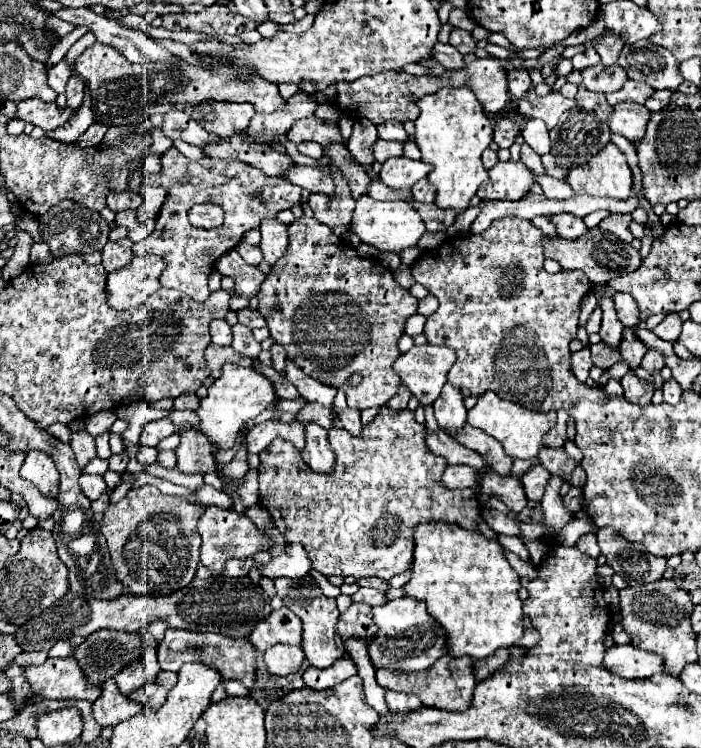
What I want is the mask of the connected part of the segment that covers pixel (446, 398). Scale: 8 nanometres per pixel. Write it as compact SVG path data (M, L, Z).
M445 384L439 398L433 402L433 410L439 428L449 432L451 436L455 436L465 426L467 408L463 406L463 396L459 388Z

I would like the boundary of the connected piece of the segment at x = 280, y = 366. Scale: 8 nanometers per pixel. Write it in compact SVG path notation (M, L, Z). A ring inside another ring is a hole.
M273 344L271 346L271 358L273 358L273 368L283 374L285 372L285 362L287 362L287 354L285 354L285 348L281 344Z

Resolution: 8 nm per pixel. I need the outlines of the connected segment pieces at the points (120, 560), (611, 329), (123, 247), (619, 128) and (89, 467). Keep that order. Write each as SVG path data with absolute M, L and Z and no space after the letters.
M149 484L131 488L121 502L105 510L99 528L107 540L115 574L127 594L167 596L193 580L201 546L197 520L203 510L199 504L191 504L179 496L167 496Z
M601 298L599 300L599 308L603 310L603 322L601 322L601 330L599 336L601 340L609 346L609 348L619 348L619 342L623 338L623 330L625 326L619 322L613 300L611 298Z
M123 238L117 242L107 242L101 254L103 254L103 268L107 272L115 272L115 270L127 266L127 262L131 262L133 242L129 238Z
M621 102L613 108L613 118L609 120L609 128L615 134L625 136L631 144L637 144L645 136L645 126L651 118L651 112L641 104Z
M95 457L85 466L83 470L81 470L81 473L103 475L107 470L108 460Z

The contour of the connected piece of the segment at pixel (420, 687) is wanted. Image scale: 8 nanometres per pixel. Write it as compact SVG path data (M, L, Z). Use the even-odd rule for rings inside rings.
M441 656L431 668L407 674L401 678L401 686L393 686L401 692L411 692L419 696L419 700L425 706L439 708L439 710L451 710L451 712L465 712L471 704L473 698L473 688L475 688L475 676L473 676L473 666L469 658L451 658L451 656Z

